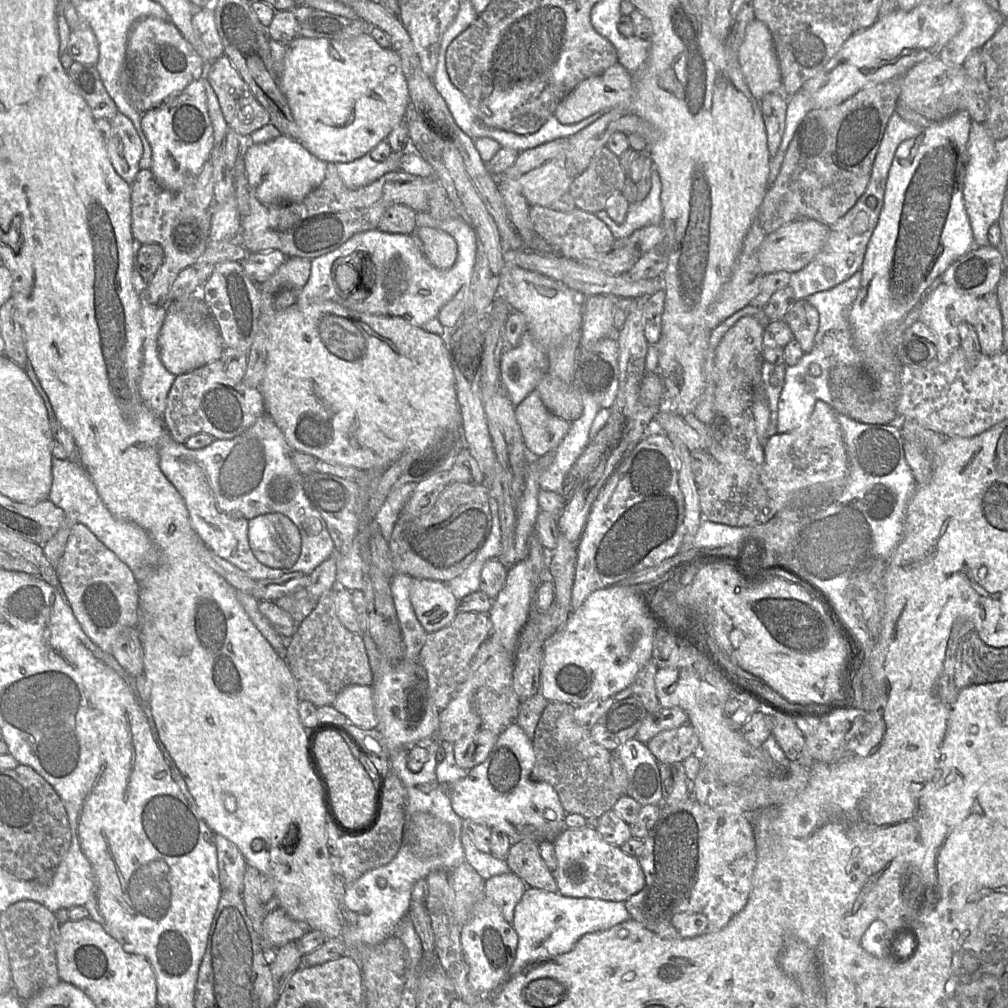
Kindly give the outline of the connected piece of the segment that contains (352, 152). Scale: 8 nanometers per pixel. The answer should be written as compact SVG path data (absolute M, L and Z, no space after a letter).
M368 33L345 40L297 37L286 48L281 90L299 128L299 142L319 160L354 161L386 141L392 129L404 121L410 97L400 57L391 48L382 48Z

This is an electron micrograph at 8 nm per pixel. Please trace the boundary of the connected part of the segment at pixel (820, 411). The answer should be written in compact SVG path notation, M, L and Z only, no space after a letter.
M818 401L807 422L792 432L776 433L763 445L764 463L760 480L775 501L775 517L787 521L810 519L836 503L843 494L849 476L849 461L840 424L834 410L825 402Z

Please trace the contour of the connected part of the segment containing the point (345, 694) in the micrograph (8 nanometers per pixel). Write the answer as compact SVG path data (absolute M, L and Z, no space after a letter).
M346 686L338 693L331 705L358 728L363 730L376 728L377 717L372 686Z

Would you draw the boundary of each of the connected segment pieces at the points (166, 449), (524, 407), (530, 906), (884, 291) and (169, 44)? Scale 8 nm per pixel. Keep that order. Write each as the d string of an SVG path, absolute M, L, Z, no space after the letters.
M267 413L236 437L214 439L201 449L186 448L175 442L168 431L158 448L160 470L182 496L190 524L200 540L255 581L290 572L309 575L334 554L326 524L305 493L303 475L293 465L291 453L282 431Z
M534 389L514 410L528 451L542 457L556 450L570 428L570 422L551 413Z
M527 887L514 912L512 926L518 935L515 960L510 975L518 974L530 963L550 959L569 952L585 934L604 931L631 918L625 901L567 897Z
M959 111L941 122L932 122L932 124L926 129L923 129L918 136L905 140L898 147L889 172L884 197L884 205L879 215L878 224L869 240L864 261L860 269L862 275L860 289L848 313L848 321L851 329L853 344L862 358L864 369L872 378L878 396L885 402L890 402L896 408L901 395L900 369L902 364L891 347L886 343L886 335L888 334L889 330L899 323L913 308L920 307L922 301L928 294L927 289L937 277L941 278L942 274L952 263L976 248L963 195L966 169L969 161L967 144L969 140L971 122L972 120L967 111Z
M146 17L135 22L131 28L126 48L126 67L130 75L128 97L135 109L144 114L200 79L203 61L170 20Z

